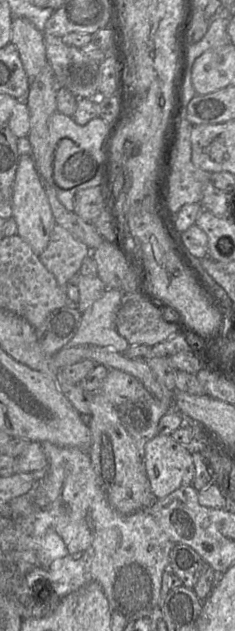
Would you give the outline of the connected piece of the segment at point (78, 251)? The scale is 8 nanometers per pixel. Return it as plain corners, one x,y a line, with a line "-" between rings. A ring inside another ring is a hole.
56,224
46,249
39,255
42,264
65,288
67,281
79,272
89,248
69,231

